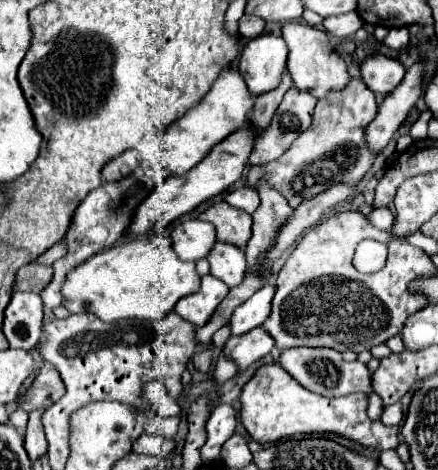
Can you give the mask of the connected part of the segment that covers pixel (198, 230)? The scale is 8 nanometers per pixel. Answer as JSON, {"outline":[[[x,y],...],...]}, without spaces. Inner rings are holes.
{"outline":[[[187,220],[173,228],[171,232],[173,248],[181,260],[201,260],[207,258],[213,244],[217,242],[215,226],[203,220]]]}

